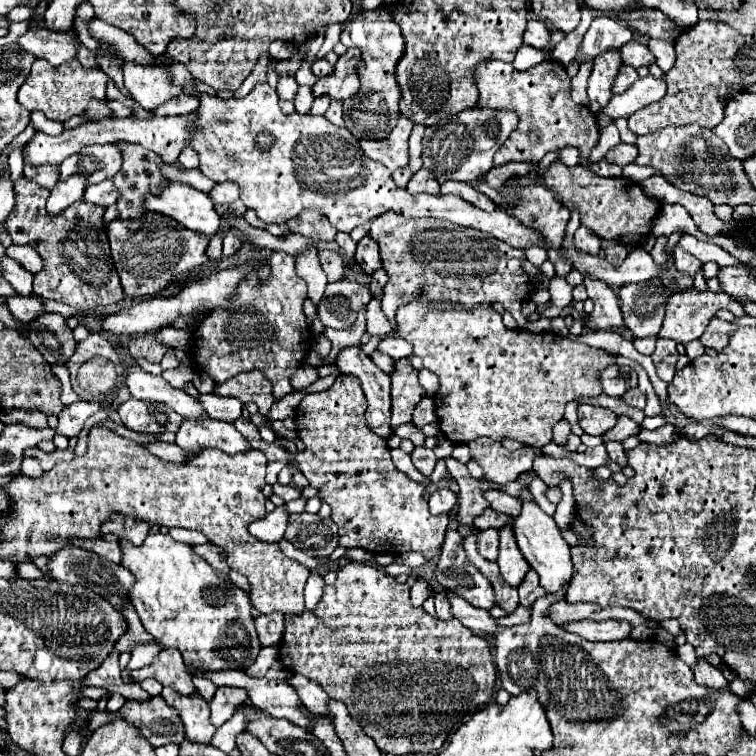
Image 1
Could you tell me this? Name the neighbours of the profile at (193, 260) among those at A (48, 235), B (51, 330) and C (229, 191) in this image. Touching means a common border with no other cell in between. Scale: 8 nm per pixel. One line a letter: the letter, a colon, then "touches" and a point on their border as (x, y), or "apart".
A: touches (113, 261)
B: apart
C: apart

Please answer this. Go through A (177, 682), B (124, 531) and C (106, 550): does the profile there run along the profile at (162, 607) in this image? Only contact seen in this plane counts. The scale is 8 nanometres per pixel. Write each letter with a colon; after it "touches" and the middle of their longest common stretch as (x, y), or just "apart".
A: touches (179, 652)
B: touches (134, 544)
C: touches (122, 552)

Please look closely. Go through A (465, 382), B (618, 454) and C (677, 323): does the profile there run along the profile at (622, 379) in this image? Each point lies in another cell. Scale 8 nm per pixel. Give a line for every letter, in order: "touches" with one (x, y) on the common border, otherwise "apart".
A: touches (598, 374)
B: apart
C: apart

